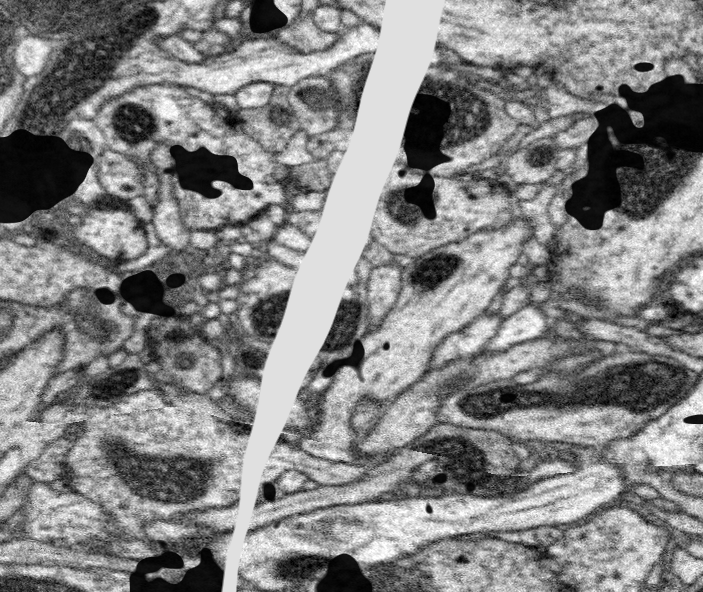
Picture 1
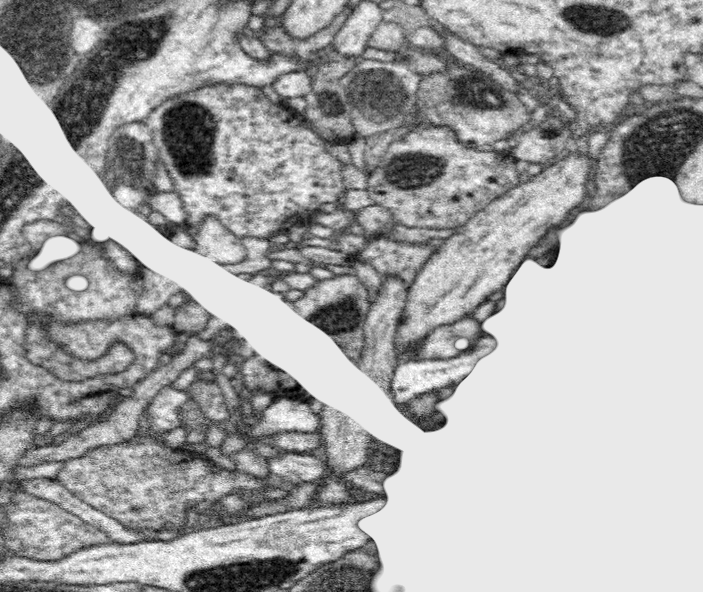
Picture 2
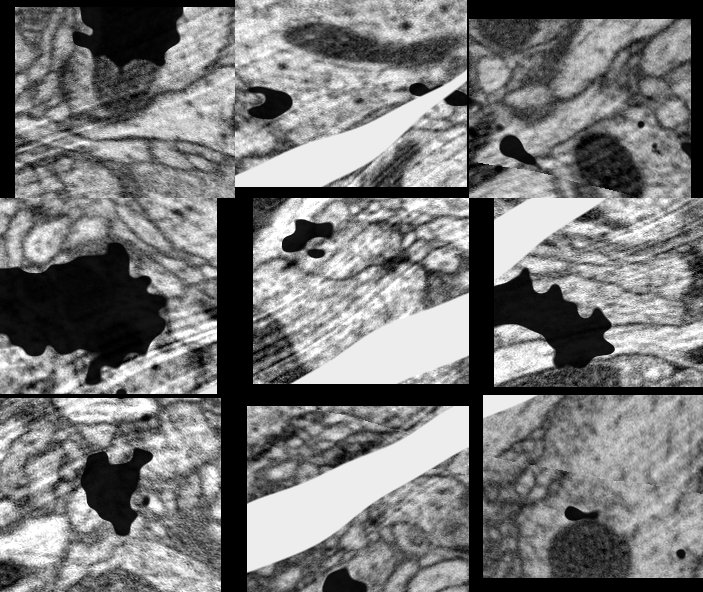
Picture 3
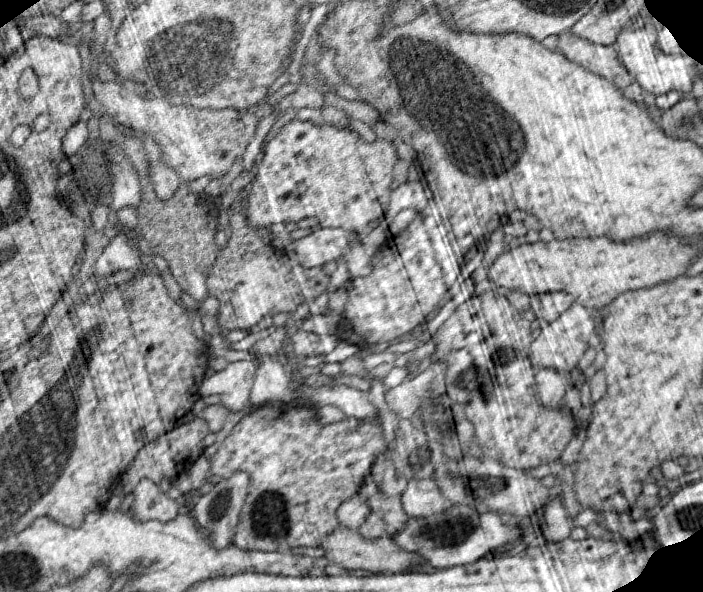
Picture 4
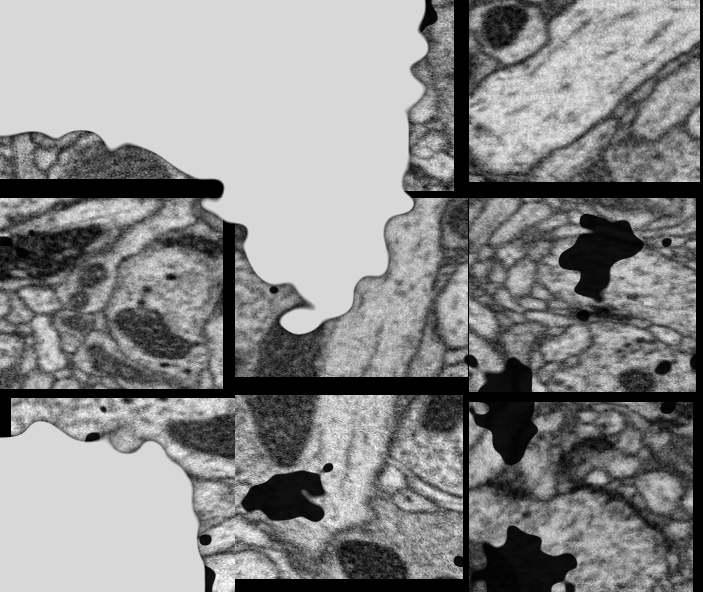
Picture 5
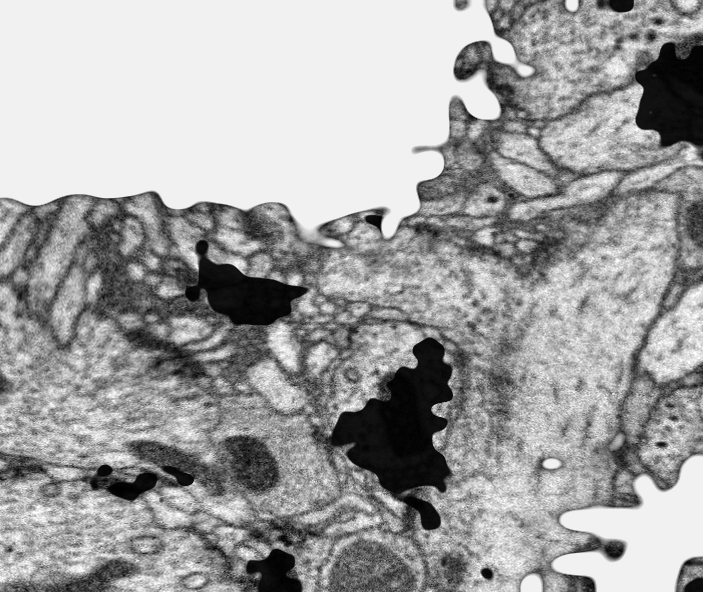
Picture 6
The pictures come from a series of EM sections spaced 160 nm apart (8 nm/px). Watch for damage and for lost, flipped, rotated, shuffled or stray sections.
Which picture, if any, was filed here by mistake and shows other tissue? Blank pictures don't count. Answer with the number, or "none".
none

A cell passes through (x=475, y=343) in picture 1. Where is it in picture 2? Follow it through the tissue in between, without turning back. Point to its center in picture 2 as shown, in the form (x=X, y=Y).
(x=449, y=342)

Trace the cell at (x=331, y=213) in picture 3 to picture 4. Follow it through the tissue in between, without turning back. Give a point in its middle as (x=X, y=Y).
(x=149, y=503)

